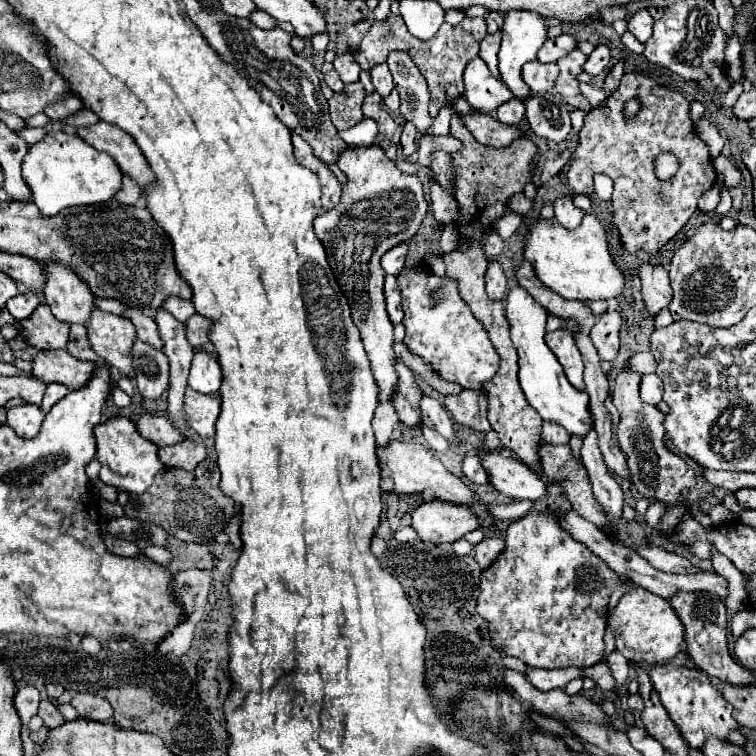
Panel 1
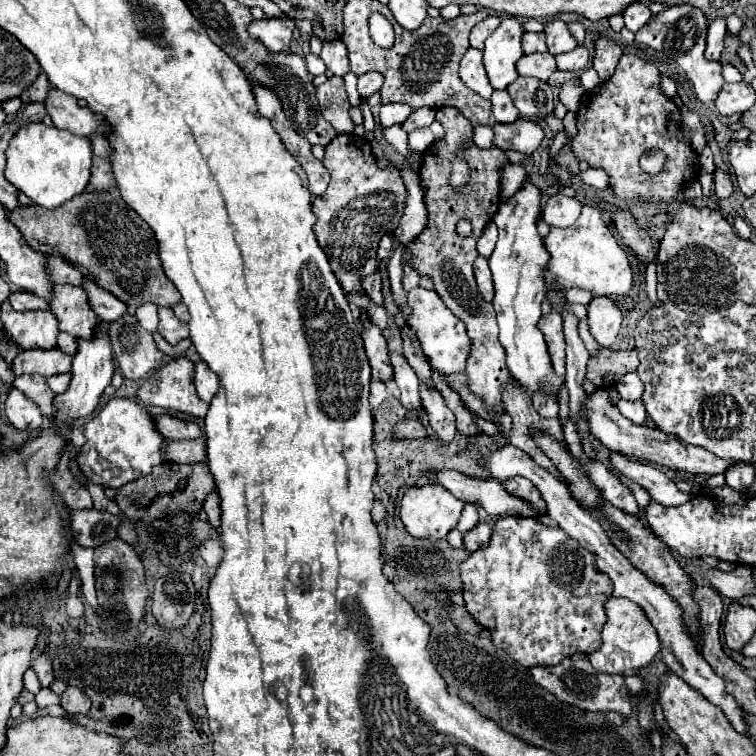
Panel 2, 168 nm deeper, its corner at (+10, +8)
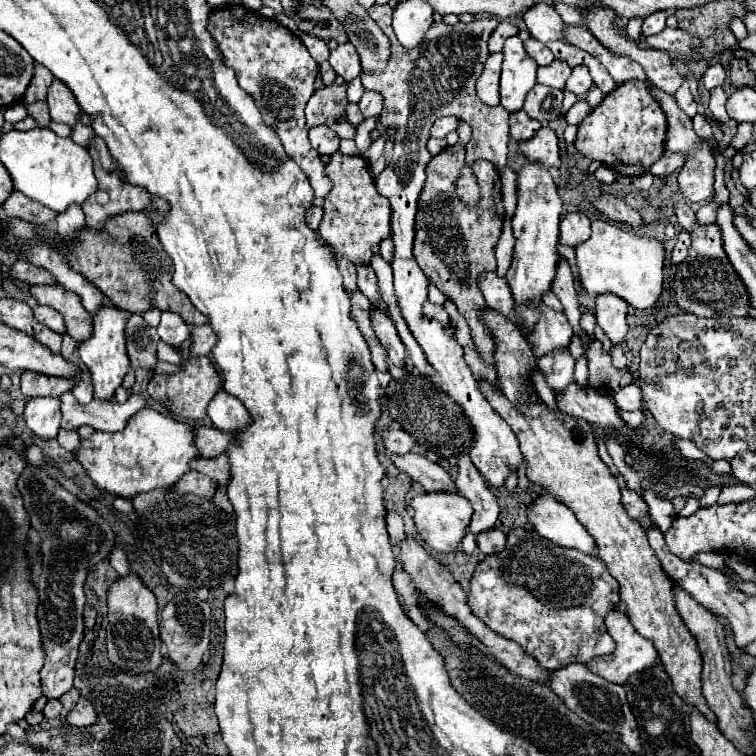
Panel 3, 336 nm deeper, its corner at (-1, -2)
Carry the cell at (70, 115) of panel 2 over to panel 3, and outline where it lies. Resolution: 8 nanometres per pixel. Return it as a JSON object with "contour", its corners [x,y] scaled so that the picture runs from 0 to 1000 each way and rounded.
{"contour":[[[70,106],[65,122],[62,122],[62,138],[65,138],[65,151],[67,159],[83,161],[97,167],[104,156],[104,138],[99,135],[99,127],[89,114],[83,114],[81,106]]]}

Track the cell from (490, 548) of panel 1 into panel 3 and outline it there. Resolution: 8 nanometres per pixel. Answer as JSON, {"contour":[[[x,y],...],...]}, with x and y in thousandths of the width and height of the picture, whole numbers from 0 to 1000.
{"contour":[[[649,698],[649,701],[631,706],[631,728],[642,735],[665,728],[665,722],[668,722],[668,706],[657,698]]]}

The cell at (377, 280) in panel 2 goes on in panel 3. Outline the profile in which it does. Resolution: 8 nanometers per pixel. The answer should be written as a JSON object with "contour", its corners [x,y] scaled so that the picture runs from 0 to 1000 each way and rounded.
{"contour":[[[470,349],[472,354],[472,381],[491,397],[491,399],[504,399],[501,394],[501,381],[499,381],[499,365],[491,357],[488,349]]]}

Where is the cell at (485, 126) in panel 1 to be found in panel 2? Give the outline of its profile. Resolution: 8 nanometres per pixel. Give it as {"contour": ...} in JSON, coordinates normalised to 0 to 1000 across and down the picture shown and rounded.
{"contour":[[[685,156],[677,164],[653,164],[653,193],[664,196],[664,198],[685,198],[693,204],[704,204],[717,183],[720,183],[720,172],[696,156]]]}

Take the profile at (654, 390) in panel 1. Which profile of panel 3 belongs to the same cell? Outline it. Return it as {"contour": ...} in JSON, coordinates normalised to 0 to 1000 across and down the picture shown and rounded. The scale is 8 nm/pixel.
{"contour":[[[832,508],[811,521],[816,540],[821,542],[848,542],[848,516],[843,508]]]}

